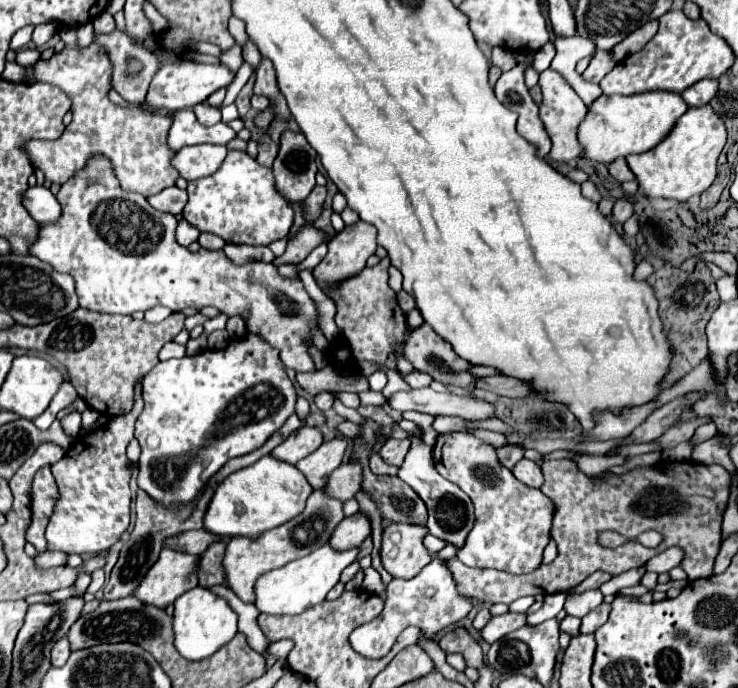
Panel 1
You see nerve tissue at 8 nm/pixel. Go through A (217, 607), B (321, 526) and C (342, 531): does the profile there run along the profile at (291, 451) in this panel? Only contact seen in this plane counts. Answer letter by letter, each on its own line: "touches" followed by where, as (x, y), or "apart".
A: apart
B: apart
C: apart

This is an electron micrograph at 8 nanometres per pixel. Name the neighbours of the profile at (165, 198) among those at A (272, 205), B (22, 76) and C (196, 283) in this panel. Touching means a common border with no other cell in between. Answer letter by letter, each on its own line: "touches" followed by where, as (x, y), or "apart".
A: touches (187, 200)
B: touches (160, 190)
C: touches (158, 209)

